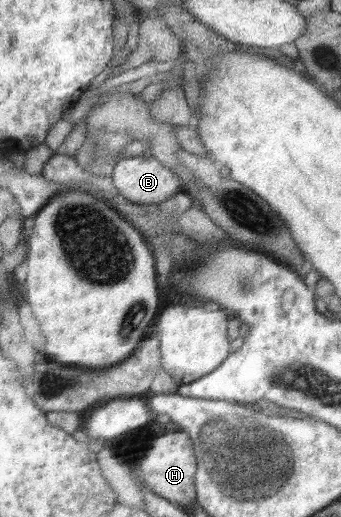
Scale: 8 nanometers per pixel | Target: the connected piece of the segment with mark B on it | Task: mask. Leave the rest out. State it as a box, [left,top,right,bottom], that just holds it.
[113,156,184,204]

